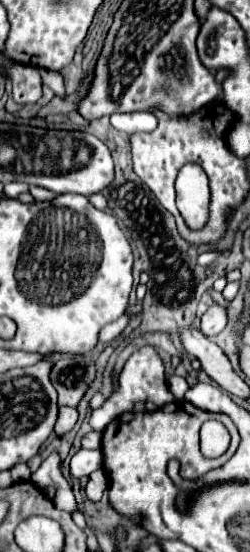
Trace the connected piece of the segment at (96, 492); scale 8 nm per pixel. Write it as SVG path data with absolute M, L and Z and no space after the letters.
M103 469L95 471L93 475L89 475L89 483L85 487L87 499L91 499L92 502L96 503L101 499L105 489L107 489L107 477L105 477Z

